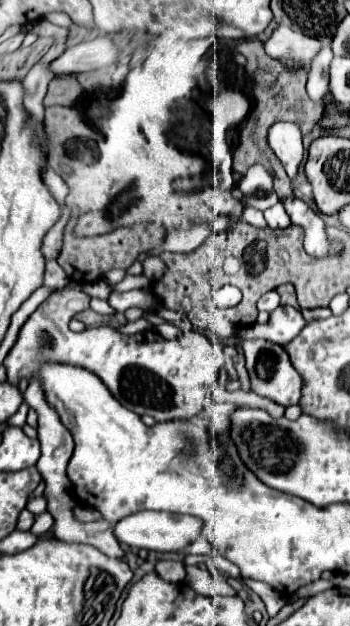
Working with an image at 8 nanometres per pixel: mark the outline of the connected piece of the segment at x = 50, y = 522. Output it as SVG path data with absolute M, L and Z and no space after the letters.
M44 512L44 514L34 516L34 524L32 524L30 532L36 534L36 536L42 536L44 532L52 530L52 526L54 526L54 518L52 518L52 514L50 514L50 512Z

